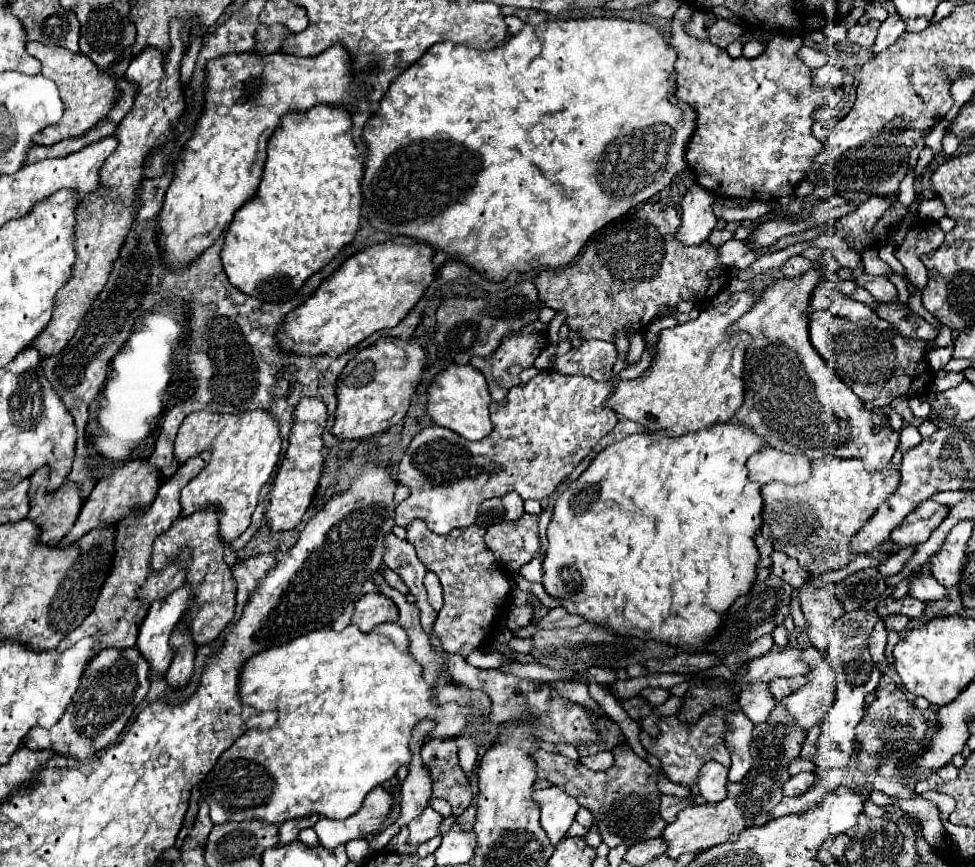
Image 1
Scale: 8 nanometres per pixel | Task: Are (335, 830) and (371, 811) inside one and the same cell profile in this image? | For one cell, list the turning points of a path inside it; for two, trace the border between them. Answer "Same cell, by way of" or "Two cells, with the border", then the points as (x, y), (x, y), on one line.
Same cell, by way of (343, 832)

